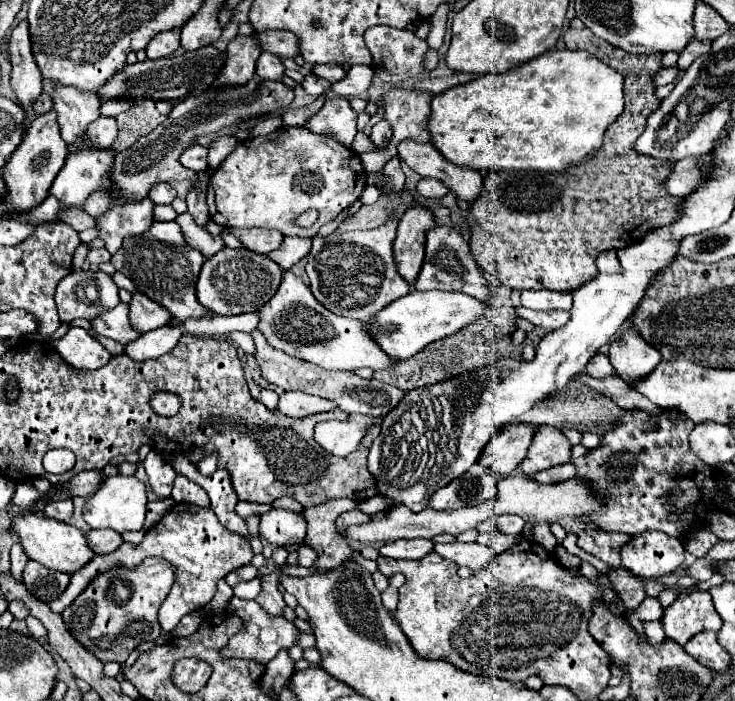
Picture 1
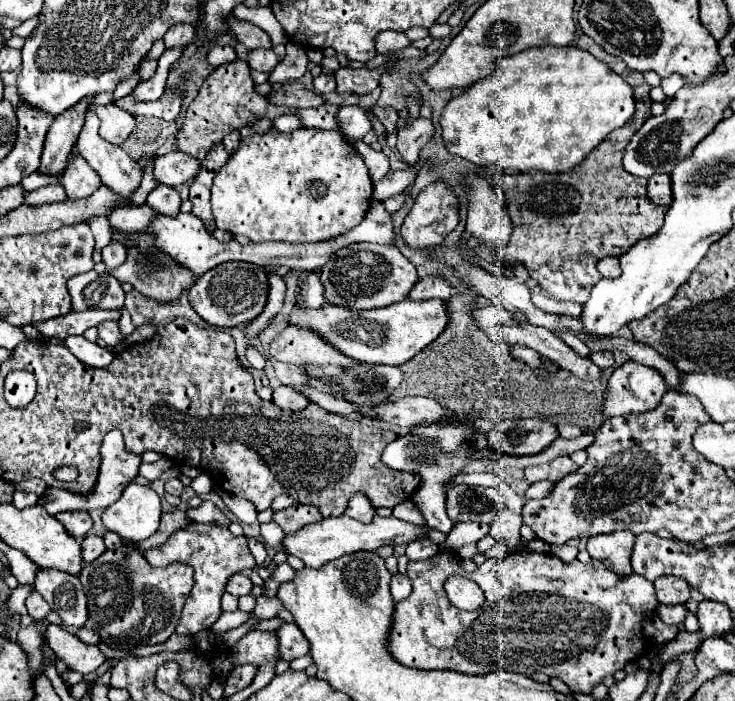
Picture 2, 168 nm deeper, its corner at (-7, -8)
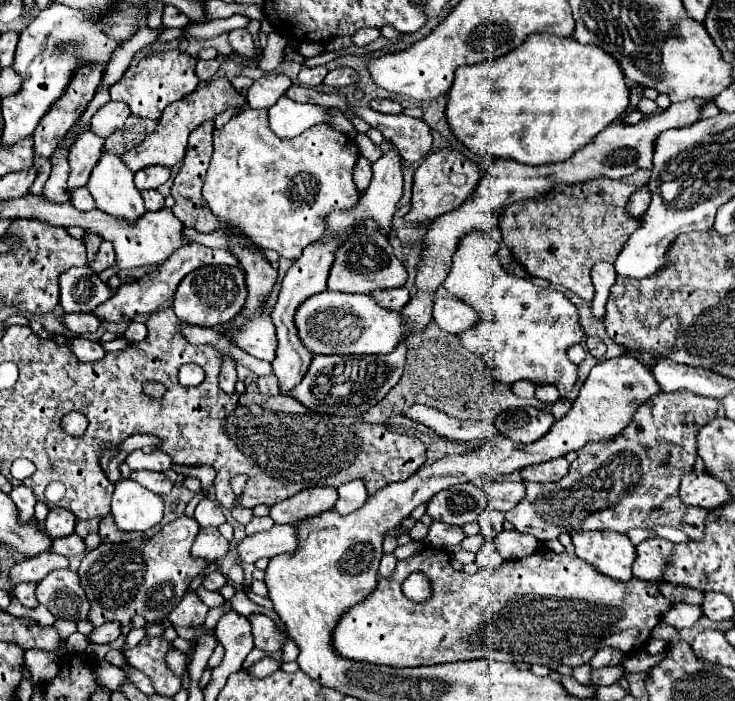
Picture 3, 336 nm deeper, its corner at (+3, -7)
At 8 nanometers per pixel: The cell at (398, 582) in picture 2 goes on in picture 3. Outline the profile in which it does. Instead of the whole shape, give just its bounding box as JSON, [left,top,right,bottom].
[378,554,396,578]

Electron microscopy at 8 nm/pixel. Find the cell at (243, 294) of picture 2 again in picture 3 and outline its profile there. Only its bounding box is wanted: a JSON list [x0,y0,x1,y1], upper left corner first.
[174,266,246,328]

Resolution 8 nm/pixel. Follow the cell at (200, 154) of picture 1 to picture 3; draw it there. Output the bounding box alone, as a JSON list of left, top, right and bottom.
[134,166,170,190]

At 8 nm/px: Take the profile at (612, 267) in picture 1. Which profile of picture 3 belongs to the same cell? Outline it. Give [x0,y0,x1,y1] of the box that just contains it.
[592,262,616,318]

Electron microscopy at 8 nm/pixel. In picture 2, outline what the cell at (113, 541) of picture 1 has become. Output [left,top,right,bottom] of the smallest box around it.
[80,535,106,565]

